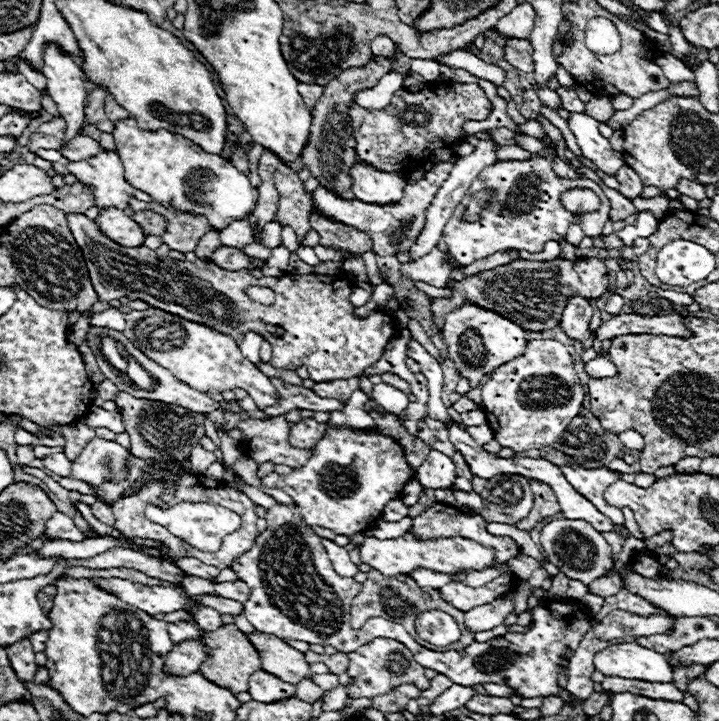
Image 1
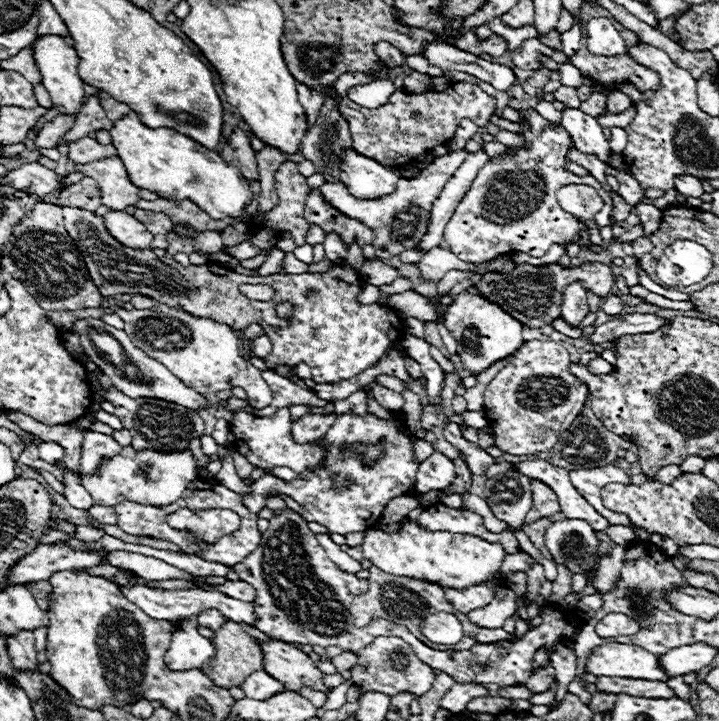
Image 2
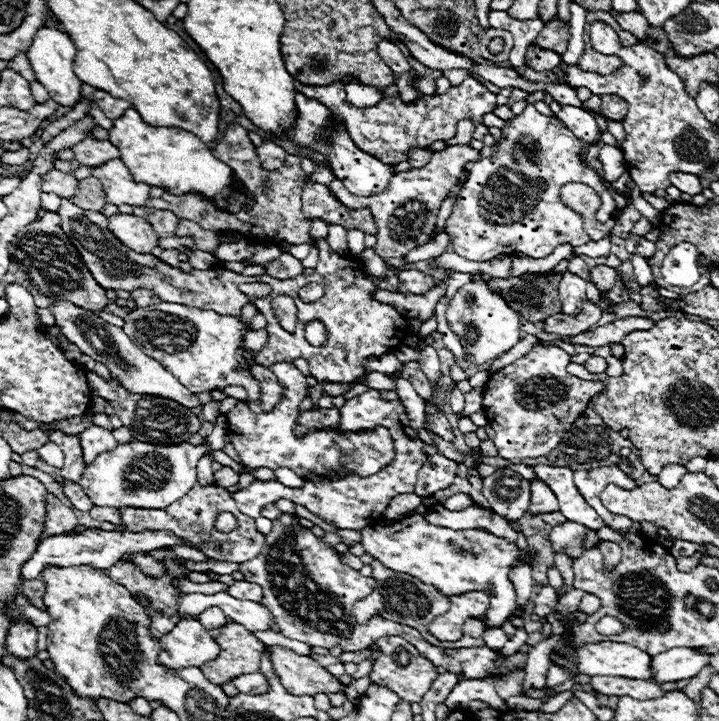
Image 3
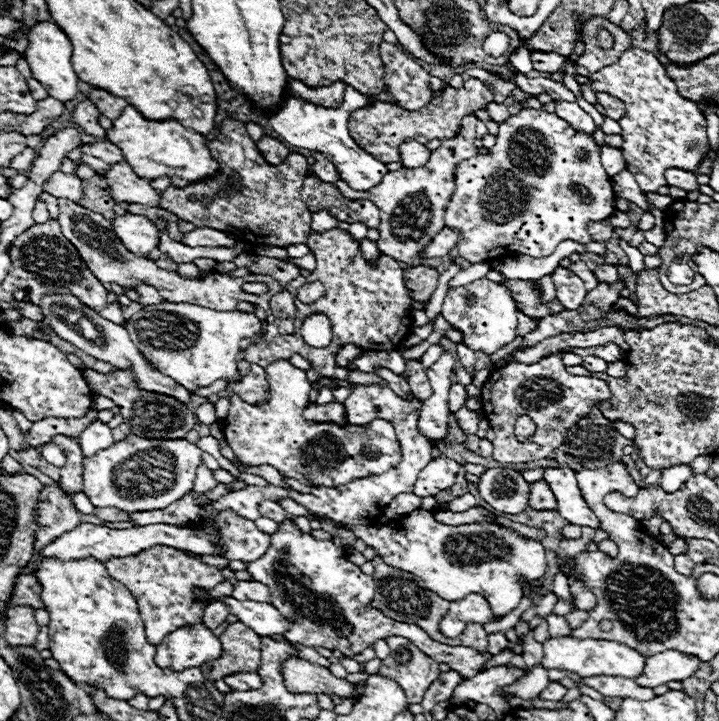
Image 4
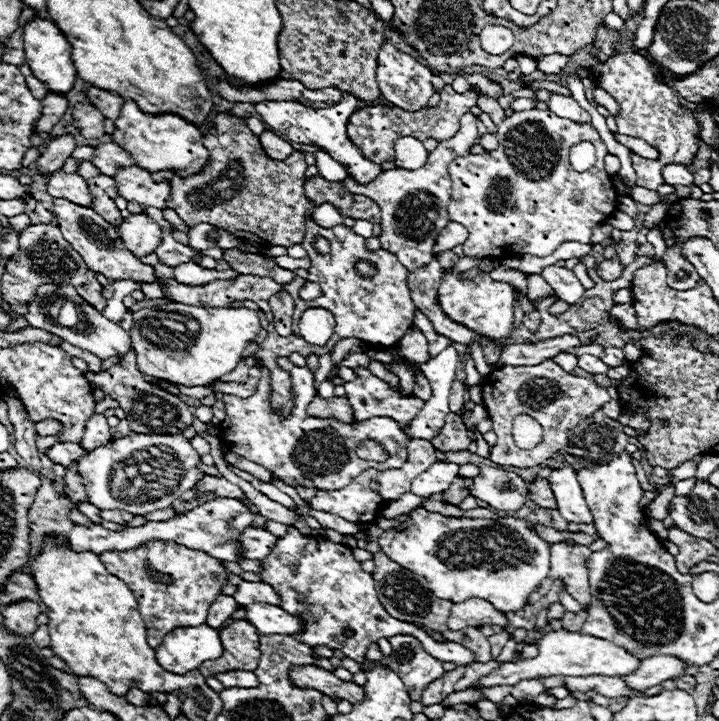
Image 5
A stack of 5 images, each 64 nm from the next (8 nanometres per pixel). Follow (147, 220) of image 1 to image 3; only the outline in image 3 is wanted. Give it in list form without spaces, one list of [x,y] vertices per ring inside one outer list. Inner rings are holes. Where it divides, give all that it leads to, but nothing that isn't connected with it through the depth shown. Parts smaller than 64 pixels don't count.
[[[124,206],[120,208],[120,212],[144,218],[154,228],[156,236],[174,236],[174,230],[178,226],[178,218],[172,212],[160,212],[152,208],[132,208],[132,206]]]

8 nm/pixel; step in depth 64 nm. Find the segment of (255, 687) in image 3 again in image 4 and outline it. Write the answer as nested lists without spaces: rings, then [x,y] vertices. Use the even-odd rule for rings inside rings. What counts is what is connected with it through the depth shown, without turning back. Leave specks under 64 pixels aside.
[[[240,672],[236,676],[226,676],[224,682],[234,690],[258,690],[262,686],[262,678],[256,672]]]

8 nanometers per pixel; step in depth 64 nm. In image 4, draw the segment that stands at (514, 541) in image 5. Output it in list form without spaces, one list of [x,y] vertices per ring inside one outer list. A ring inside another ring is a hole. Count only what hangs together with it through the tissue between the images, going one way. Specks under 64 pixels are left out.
[[[414,510],[408,516],[404,516],[402,522],[392,522],[392,524],[386,524],[380,528],[368,526],[368,528],[350,528],[350,530],[360,540],[364,540],[366,546],[374,548],[376,556],[380,556],[388,566],[420,576],[440,598],[460,600],[472,592],[482,594],[490,602],[492,614],[496,618],[504,618],[508,612],[512,612],[520,604],[520,600],[522,600],[520,576],[526,576],[528,580],[536,580],[546,570],[546,550],[538,542],[524,538],[506,526],[466,524],[466,526],[452,528],[446,524],[436,524],[432,512]]]

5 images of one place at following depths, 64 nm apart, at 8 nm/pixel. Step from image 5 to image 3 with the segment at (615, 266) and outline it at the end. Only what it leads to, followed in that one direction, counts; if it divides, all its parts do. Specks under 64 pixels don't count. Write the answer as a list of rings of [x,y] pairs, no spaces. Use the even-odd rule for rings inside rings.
[[[604,264],[594,266],[594,268],[590,270],[590,280],[596,284],[596,288],[598,288],[600,292],[608,292],[608,290],[614,286],[616,276],[618,276],[616,270],[610,268],[610,266],[604,266]]]

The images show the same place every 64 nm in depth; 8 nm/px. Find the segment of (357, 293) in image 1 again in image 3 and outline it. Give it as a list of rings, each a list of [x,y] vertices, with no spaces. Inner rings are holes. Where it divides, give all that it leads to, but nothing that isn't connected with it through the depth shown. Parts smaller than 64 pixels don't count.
[[[446,272],[444,274],[444,280],[438,282],[436,288],[432,288],[424,296],[400,294],[400,292],[388,292],[388,290],[376,290],[374,292],[374,298],[380,300],[380,302],[386,302],[390,306],[394,306],[406,318],[420,318],[422,322],[426,322],[434,314],[434,308],[436,308],[438,300],[444,296],[450,276],[452,276],[452,272]]]

